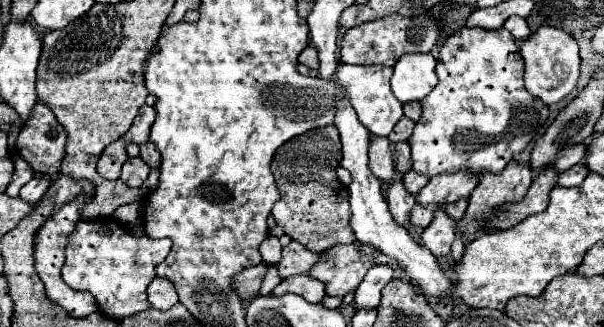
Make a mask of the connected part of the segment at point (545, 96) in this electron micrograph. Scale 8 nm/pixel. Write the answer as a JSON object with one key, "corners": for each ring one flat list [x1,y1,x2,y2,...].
{"corners":[[548,26,538,28,528,40,524,40,520,52,526,62,524,84,532,96,540,98,544,104,550,106,558,104,560,100,564,100,574,92,580,76,580,56,578,56,578,44,570,34]]}

